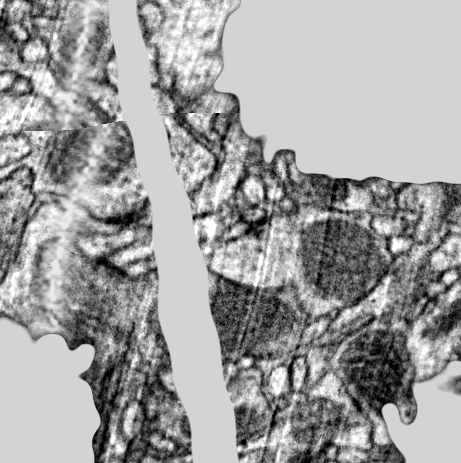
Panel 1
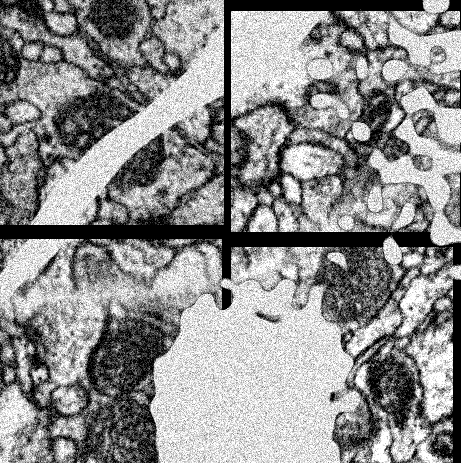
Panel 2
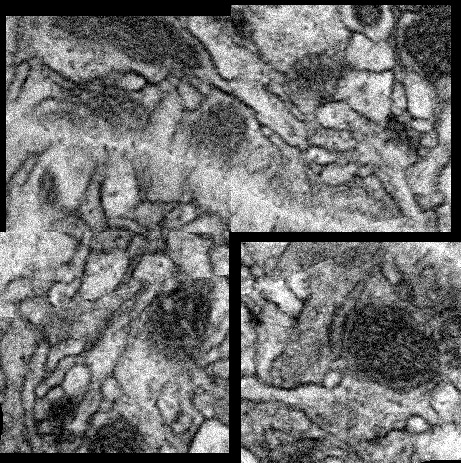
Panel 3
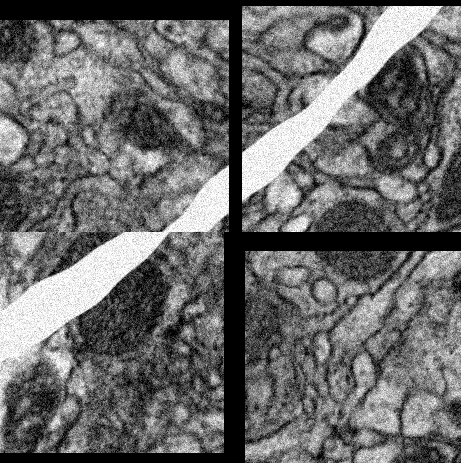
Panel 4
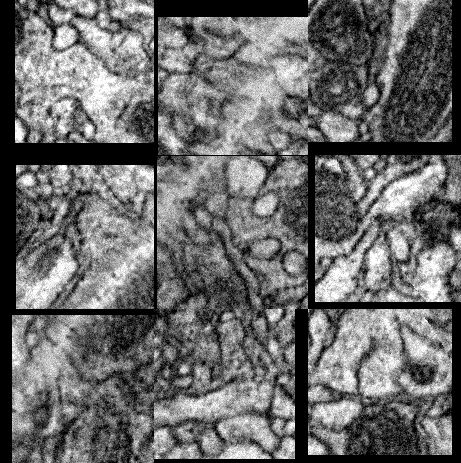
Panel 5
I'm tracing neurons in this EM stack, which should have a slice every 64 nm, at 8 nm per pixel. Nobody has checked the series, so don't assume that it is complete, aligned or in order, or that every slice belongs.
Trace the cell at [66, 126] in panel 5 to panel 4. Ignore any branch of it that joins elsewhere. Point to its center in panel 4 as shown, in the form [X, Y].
[57, 106]

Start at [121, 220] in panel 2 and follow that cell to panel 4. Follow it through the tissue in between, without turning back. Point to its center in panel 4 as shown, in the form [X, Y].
[94, 162]

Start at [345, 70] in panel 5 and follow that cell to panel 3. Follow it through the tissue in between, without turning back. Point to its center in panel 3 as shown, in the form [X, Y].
[122, 118]

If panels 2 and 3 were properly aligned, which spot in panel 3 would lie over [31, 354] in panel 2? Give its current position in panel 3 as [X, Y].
[400, 434]

